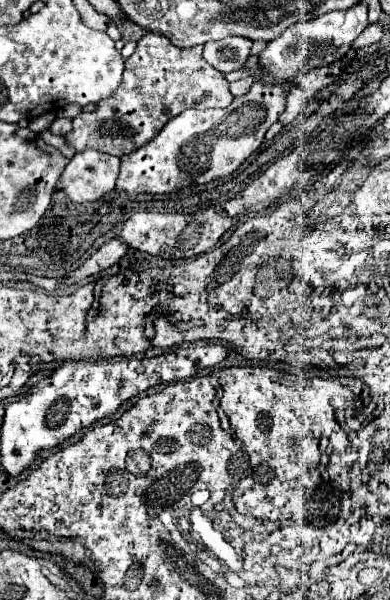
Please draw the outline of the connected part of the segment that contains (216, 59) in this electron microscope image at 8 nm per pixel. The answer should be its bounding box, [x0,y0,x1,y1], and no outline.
[203,36,253,74]

